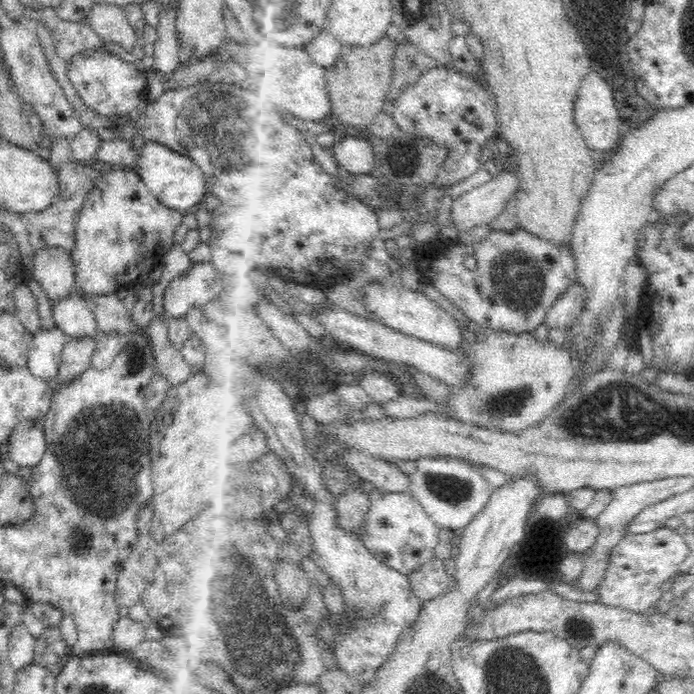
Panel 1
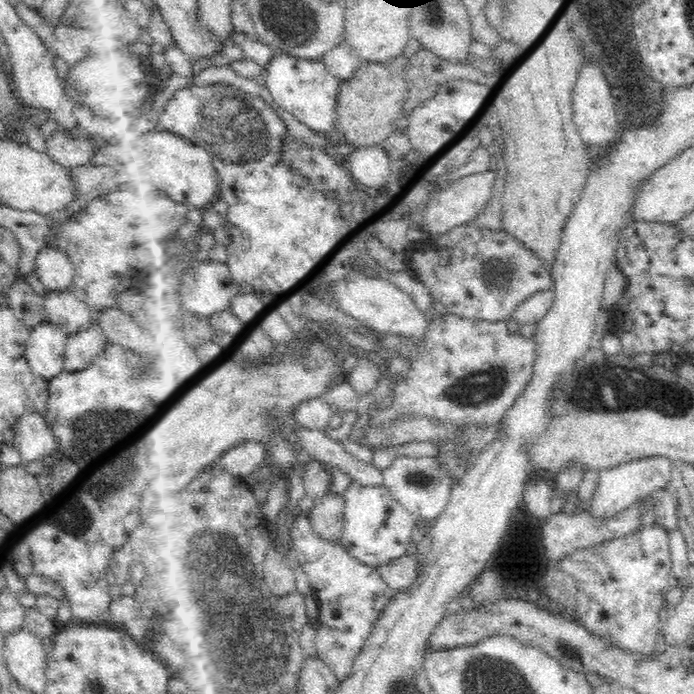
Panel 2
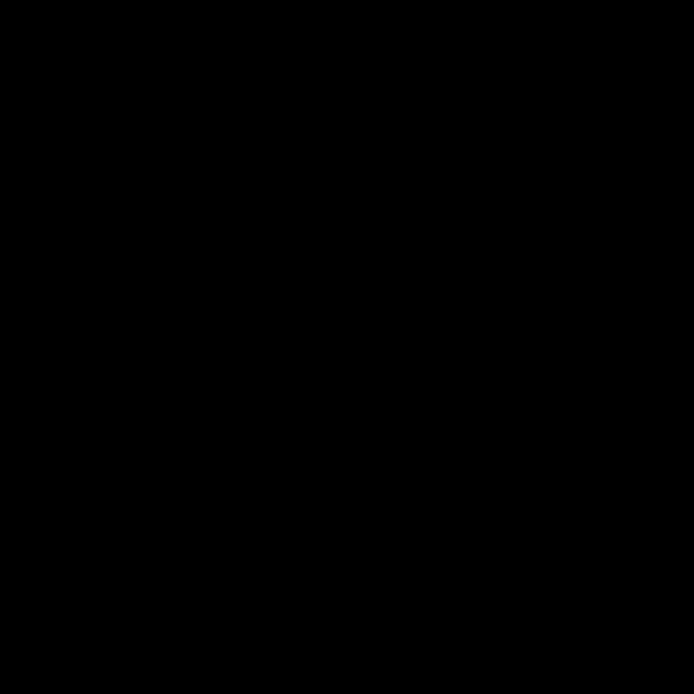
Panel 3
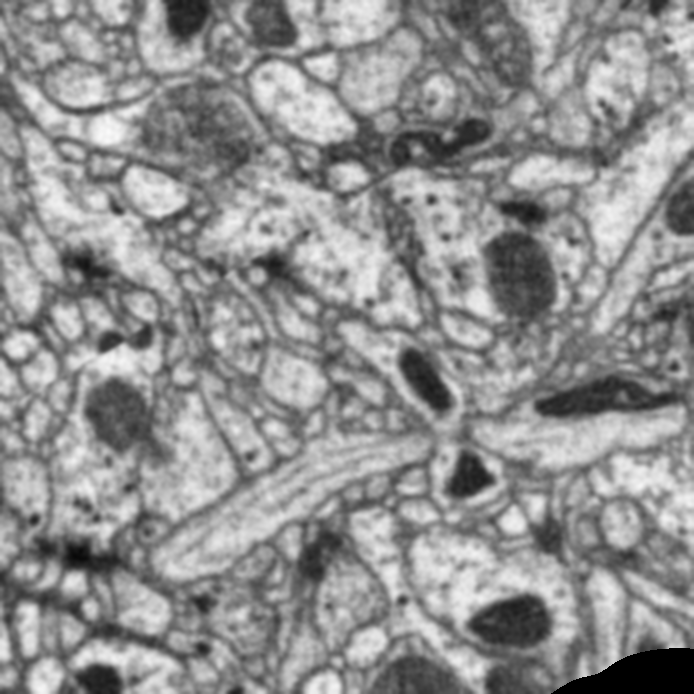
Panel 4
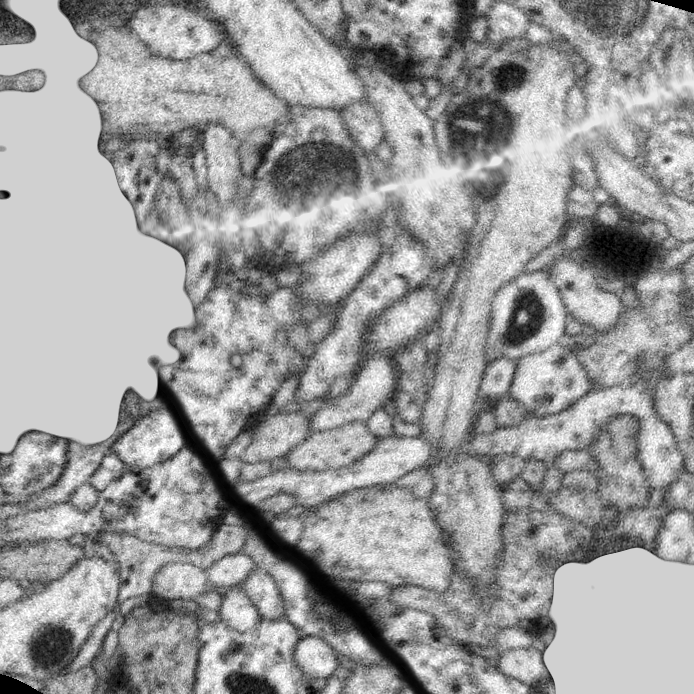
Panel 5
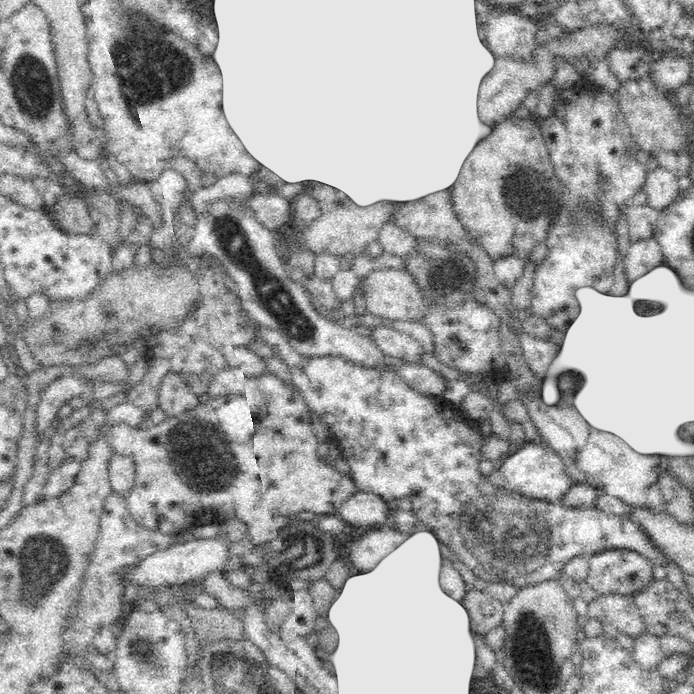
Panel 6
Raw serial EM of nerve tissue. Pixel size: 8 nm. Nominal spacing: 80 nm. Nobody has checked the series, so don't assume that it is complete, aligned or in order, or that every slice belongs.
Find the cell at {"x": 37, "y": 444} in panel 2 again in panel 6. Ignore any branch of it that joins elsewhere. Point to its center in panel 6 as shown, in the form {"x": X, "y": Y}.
{"x": 661, "y": 185}

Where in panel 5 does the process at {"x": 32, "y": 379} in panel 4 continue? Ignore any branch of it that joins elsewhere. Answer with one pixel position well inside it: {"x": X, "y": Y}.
{"x": 262, "y": 587}

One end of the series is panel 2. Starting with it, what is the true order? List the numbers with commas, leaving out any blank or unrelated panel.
2, 1, 5, 4, 6

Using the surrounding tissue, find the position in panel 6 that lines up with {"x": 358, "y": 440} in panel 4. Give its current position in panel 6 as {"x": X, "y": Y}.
{"x": 336, "y": 247}

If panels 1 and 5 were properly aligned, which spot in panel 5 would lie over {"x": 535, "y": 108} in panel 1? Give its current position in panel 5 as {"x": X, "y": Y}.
{"x": 158, "y": 92}

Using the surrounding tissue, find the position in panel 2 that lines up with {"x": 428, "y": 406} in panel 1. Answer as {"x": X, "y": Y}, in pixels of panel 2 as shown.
{"x": 403, "y": 398}

